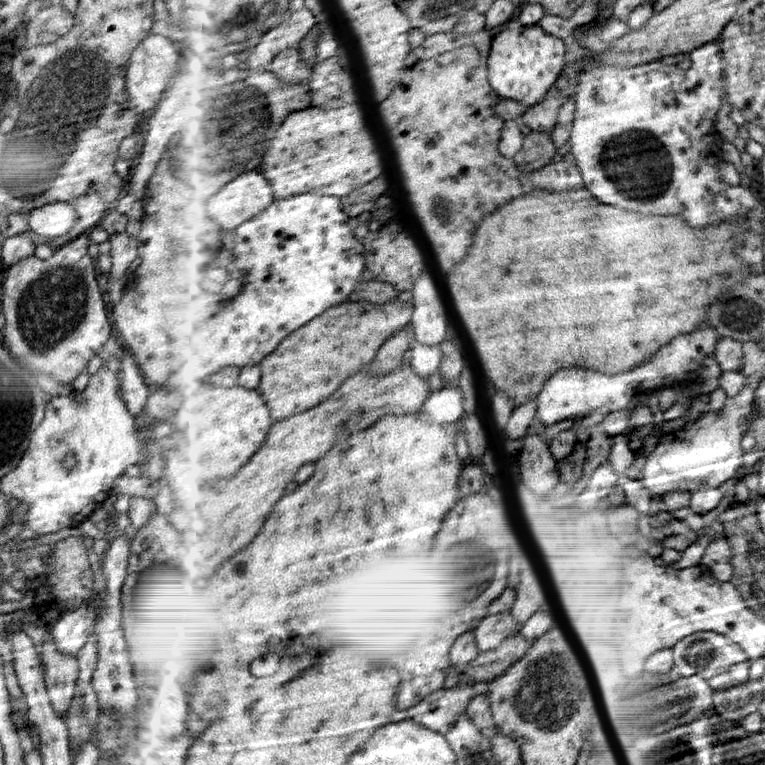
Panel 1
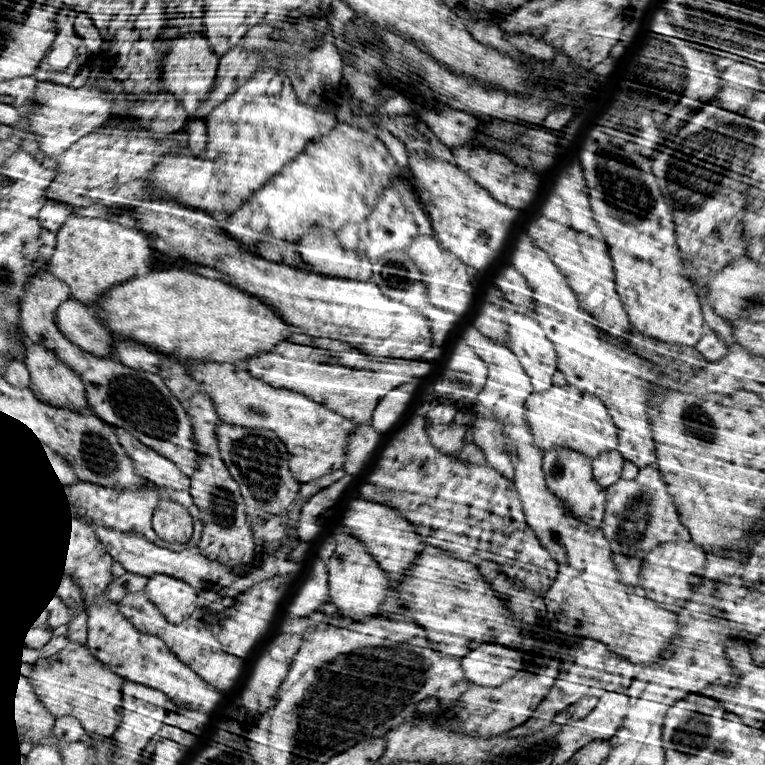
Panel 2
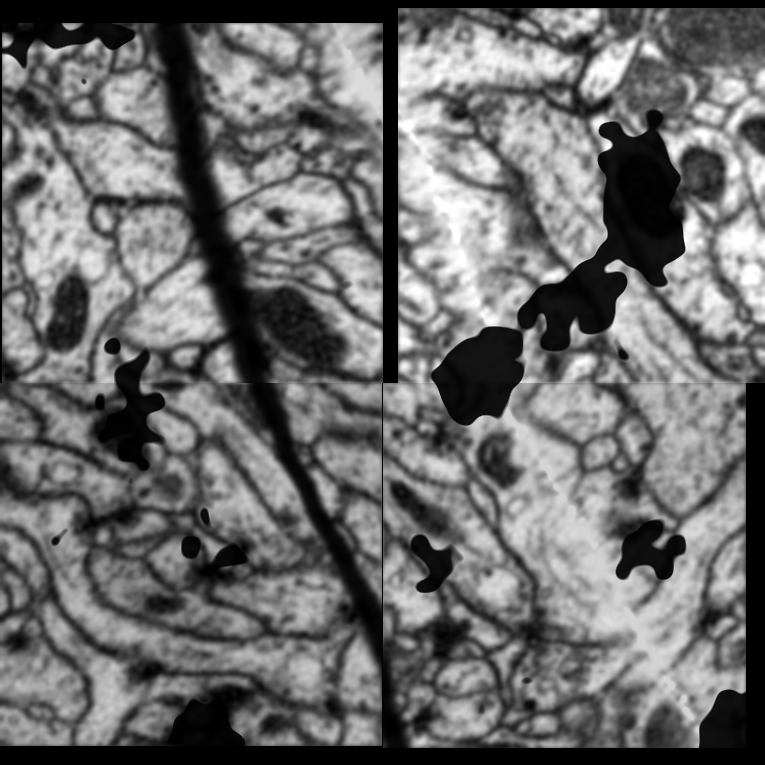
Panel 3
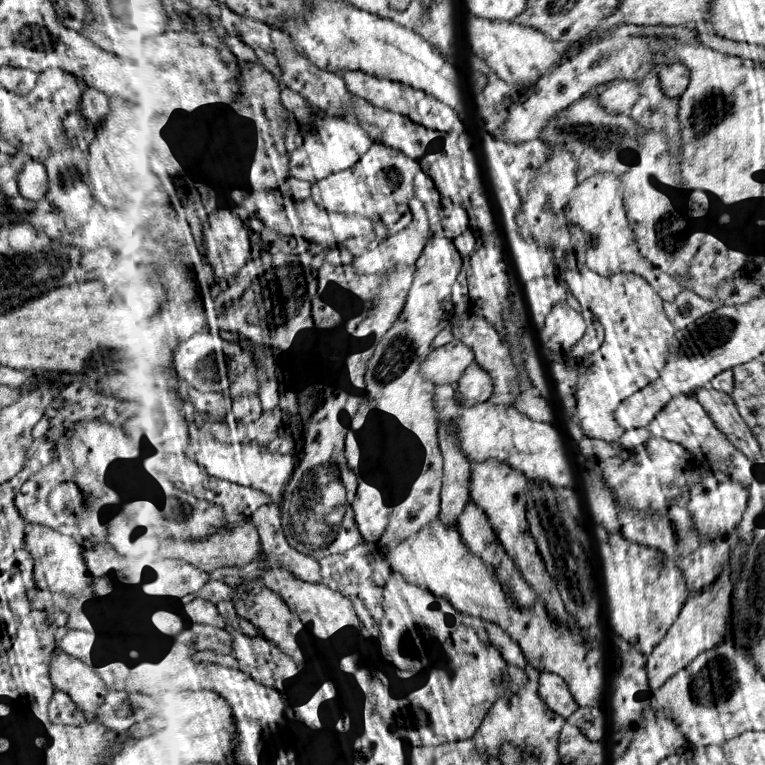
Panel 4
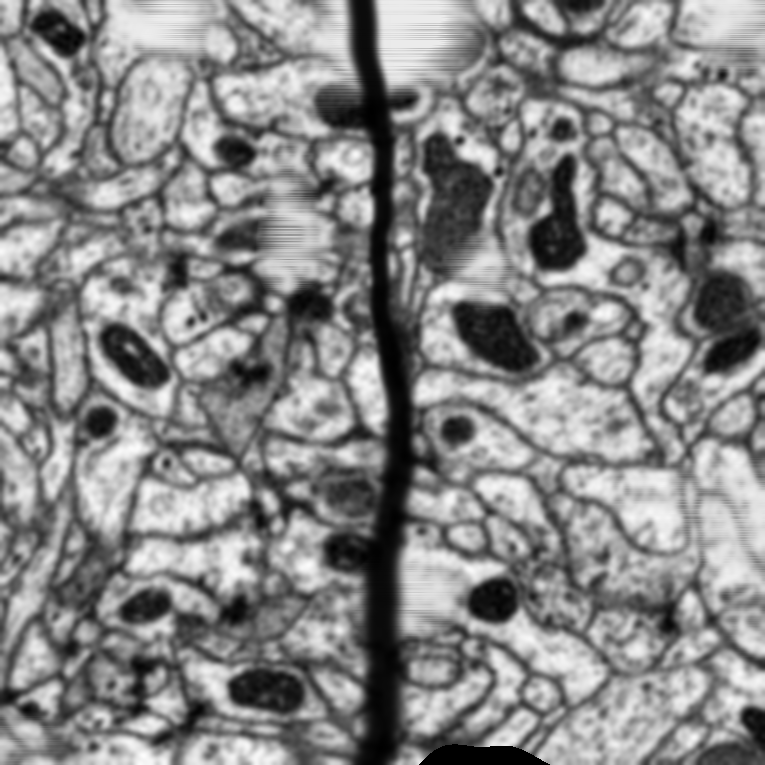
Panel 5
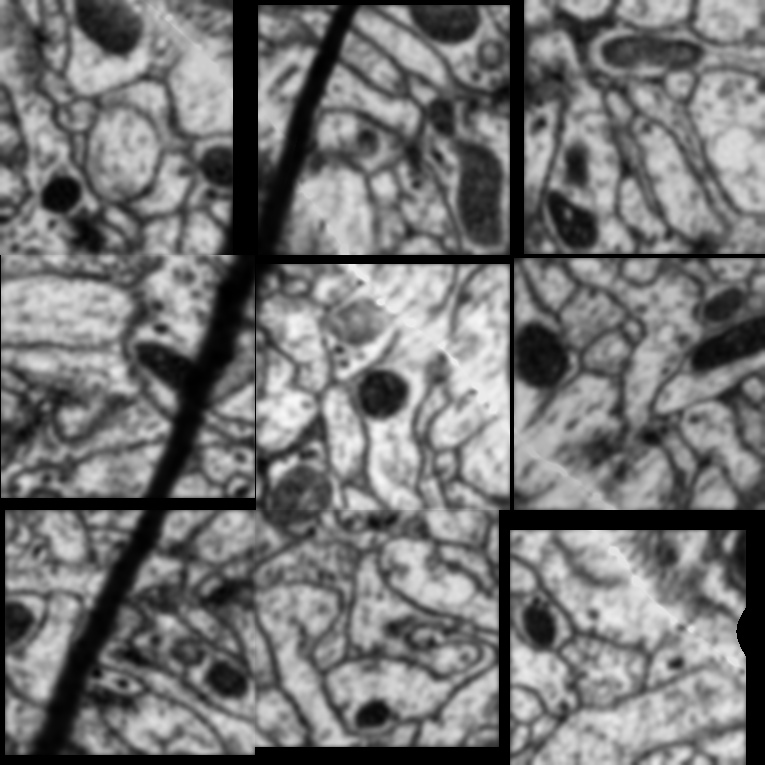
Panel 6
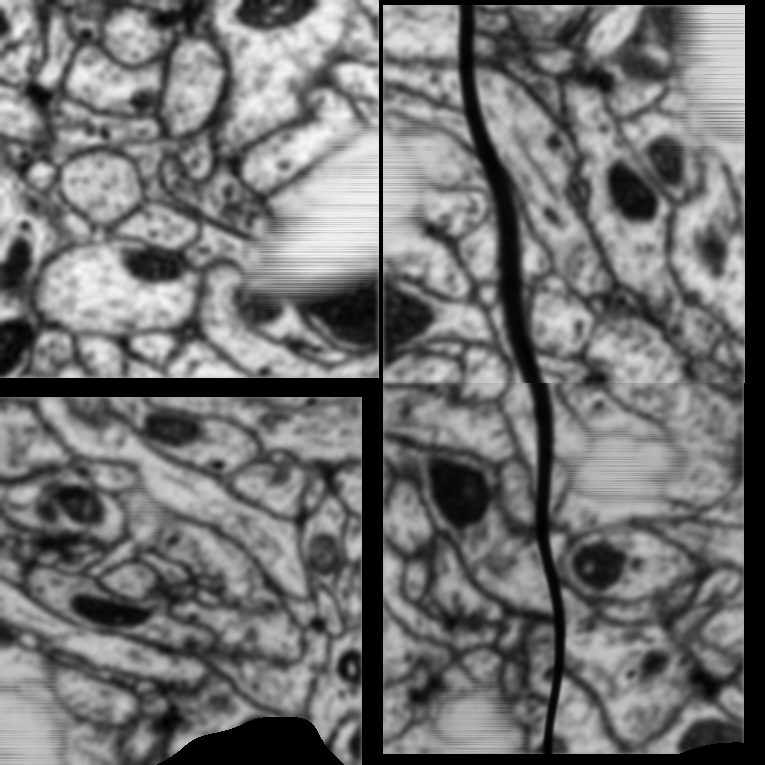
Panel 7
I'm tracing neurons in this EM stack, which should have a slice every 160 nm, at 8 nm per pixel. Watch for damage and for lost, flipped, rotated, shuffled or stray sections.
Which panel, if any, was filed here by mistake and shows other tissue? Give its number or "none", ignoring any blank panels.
1

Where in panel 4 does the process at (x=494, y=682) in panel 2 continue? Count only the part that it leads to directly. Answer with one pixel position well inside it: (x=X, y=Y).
(x=555, y=693)

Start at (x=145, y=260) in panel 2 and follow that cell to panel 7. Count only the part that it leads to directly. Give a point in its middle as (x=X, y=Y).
(x=101, y=185)

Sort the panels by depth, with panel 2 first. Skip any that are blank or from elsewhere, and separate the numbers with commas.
2, 3, 7, 4, 6, 5

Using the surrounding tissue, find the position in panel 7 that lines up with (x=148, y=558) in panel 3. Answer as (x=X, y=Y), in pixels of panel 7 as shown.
(x=96, y=581)

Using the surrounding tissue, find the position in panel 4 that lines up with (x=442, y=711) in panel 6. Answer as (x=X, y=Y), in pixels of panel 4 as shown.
(x=483, y=739)

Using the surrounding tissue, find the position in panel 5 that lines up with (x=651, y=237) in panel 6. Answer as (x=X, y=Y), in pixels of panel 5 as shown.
(x=636, y=234)

